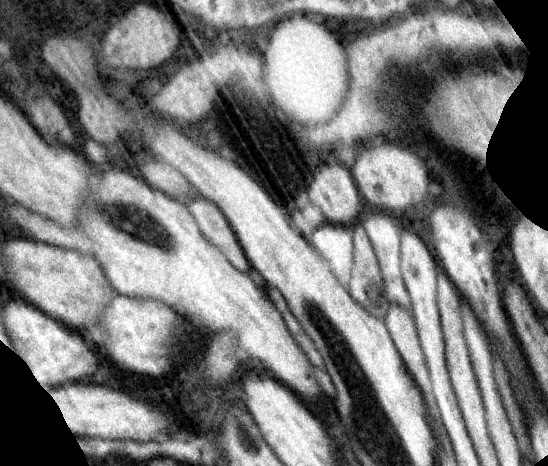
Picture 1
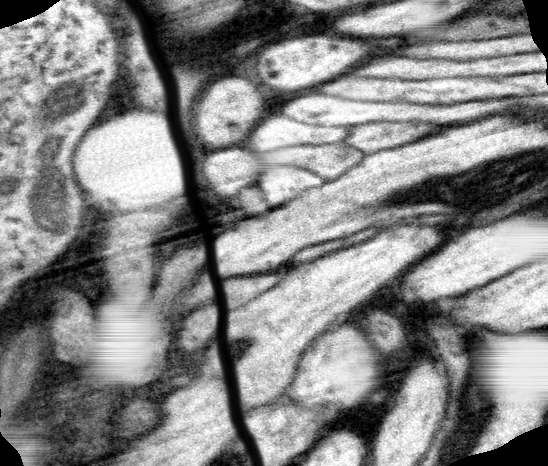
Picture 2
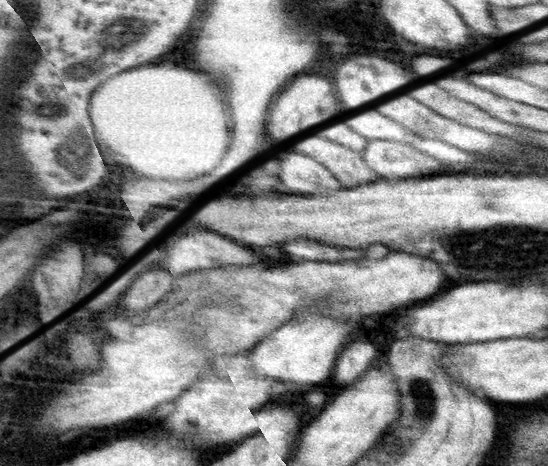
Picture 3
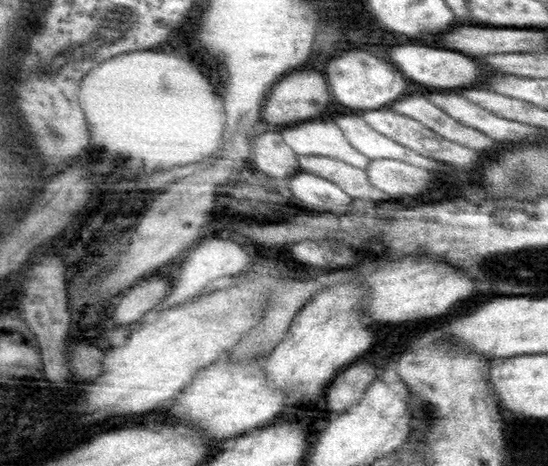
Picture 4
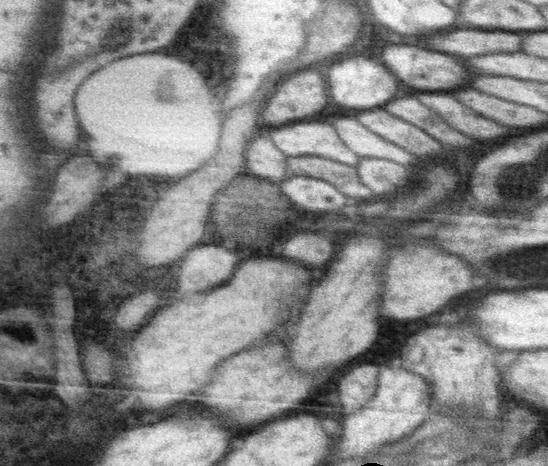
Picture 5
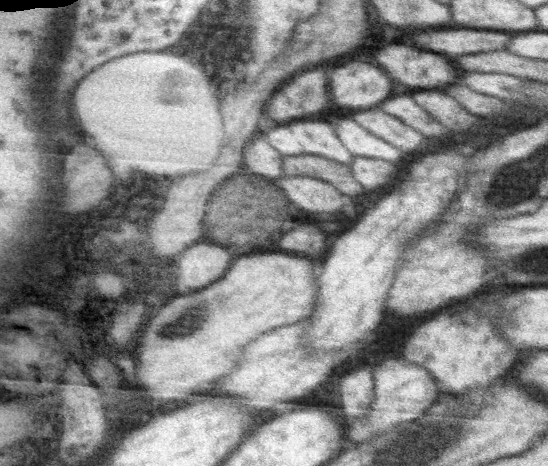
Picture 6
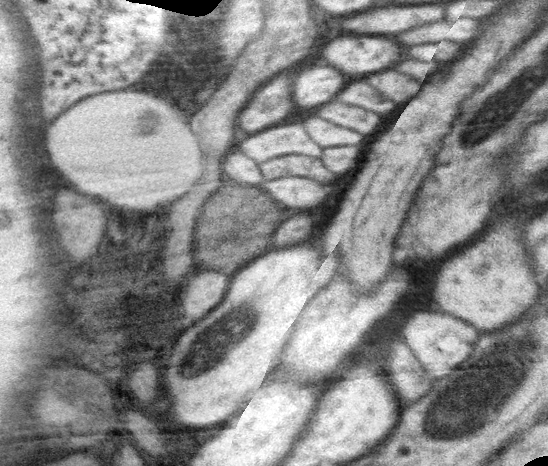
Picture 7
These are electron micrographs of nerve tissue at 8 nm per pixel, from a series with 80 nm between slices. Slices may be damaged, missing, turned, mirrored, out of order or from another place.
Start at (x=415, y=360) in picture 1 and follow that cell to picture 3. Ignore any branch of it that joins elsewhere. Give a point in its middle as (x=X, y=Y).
(x=389, y=159)

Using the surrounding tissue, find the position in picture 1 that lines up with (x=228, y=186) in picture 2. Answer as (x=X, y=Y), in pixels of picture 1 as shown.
(x=318, y=193)

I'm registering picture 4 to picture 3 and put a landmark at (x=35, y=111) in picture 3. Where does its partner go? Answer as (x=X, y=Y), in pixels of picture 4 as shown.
(x=22, y=78)

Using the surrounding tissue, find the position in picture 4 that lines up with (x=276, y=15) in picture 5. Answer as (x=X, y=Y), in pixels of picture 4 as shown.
(x=278, y=13)

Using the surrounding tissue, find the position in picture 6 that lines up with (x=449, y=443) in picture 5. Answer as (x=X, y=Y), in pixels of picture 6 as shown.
(x=448, y=444)

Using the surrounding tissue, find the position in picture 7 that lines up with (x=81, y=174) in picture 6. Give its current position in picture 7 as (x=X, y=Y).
(x=65, y=234)

